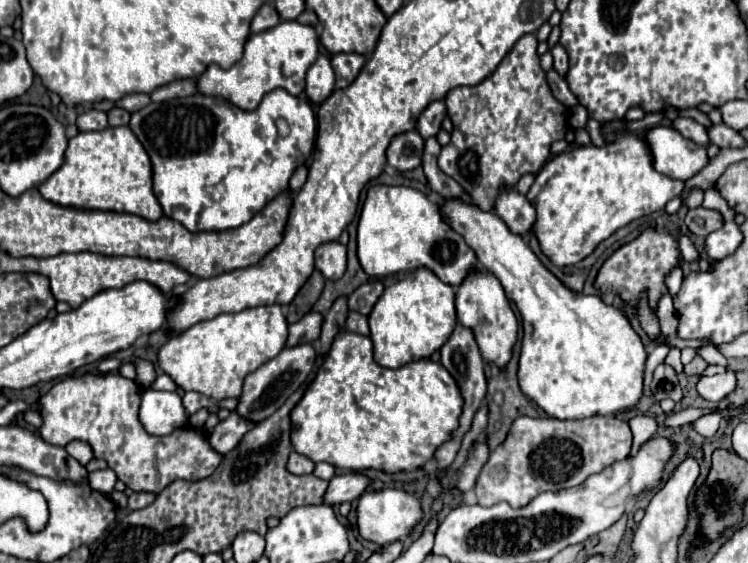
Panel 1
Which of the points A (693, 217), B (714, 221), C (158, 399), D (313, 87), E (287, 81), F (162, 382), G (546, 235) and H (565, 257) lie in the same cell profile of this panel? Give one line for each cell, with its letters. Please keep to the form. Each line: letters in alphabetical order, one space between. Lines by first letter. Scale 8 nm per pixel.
A B
C
D
E
F
G H

